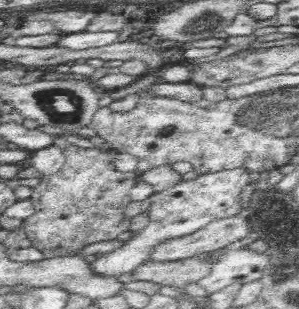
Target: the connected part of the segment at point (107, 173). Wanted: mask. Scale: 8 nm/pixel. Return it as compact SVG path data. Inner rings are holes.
M56 137L64 163L62 169L42 177L32 188L31 201L35 213L23 221L23 230L33 247L49 257L55 251L74 251L93 242L110 241L129 229L125 207L129 204L129 190L139 182L135 171L120 172L114 168L114 153L98 147L82 148Z

